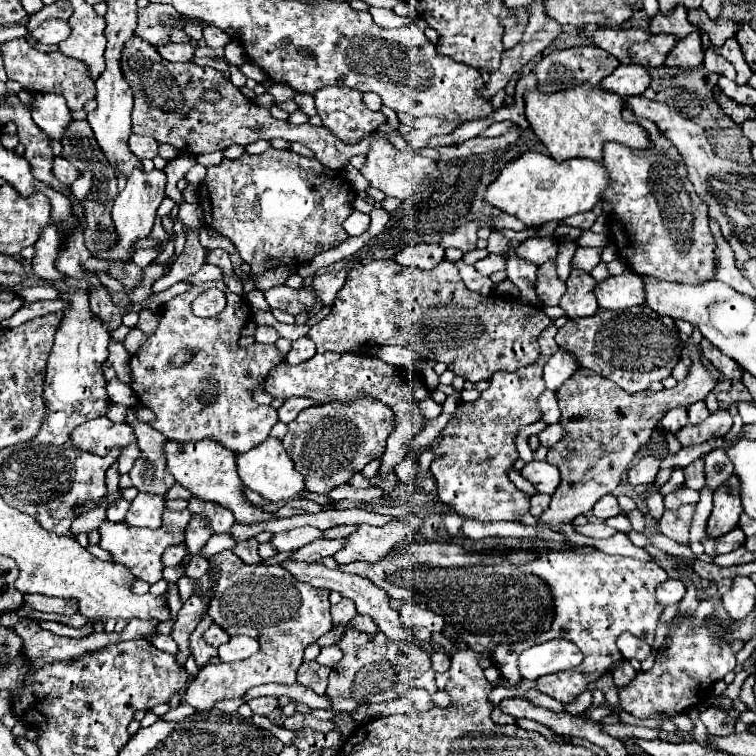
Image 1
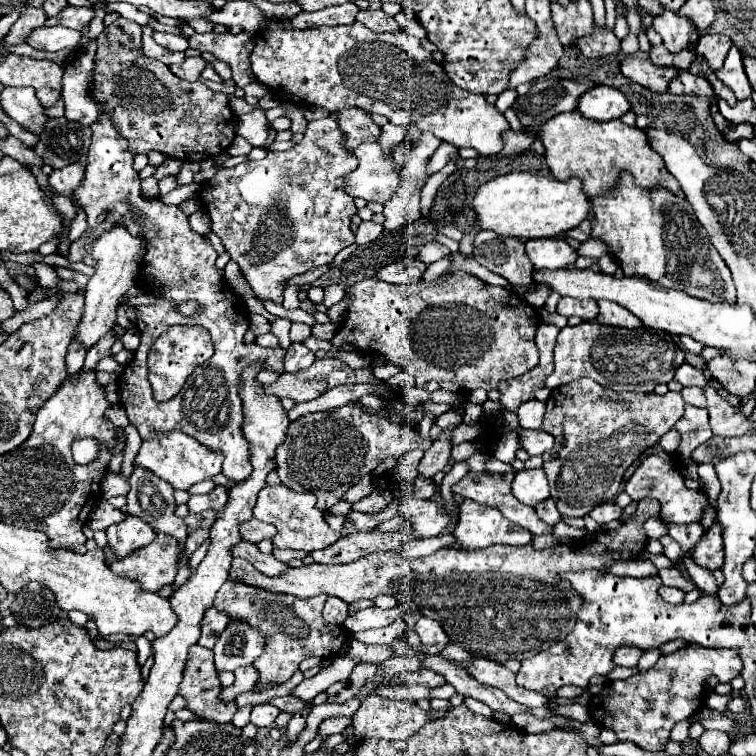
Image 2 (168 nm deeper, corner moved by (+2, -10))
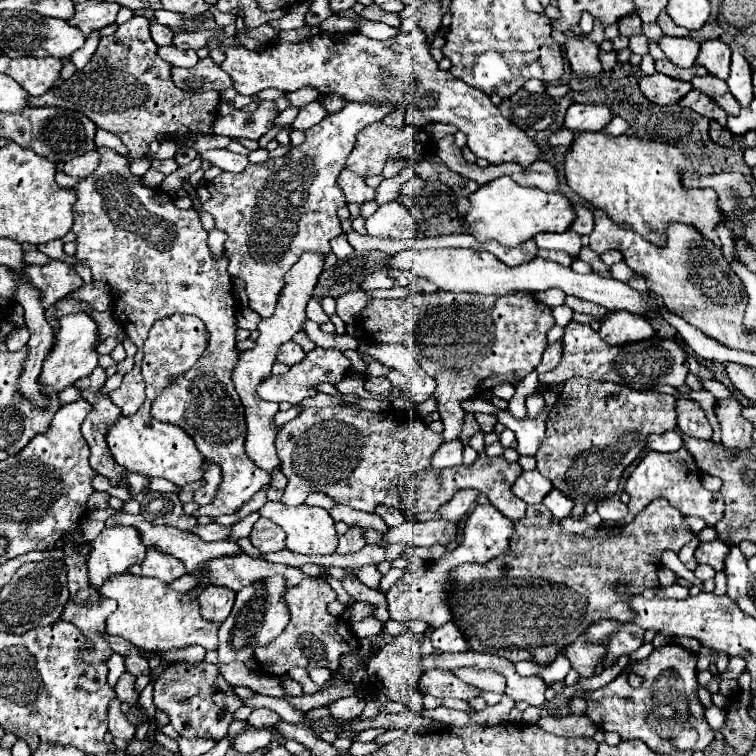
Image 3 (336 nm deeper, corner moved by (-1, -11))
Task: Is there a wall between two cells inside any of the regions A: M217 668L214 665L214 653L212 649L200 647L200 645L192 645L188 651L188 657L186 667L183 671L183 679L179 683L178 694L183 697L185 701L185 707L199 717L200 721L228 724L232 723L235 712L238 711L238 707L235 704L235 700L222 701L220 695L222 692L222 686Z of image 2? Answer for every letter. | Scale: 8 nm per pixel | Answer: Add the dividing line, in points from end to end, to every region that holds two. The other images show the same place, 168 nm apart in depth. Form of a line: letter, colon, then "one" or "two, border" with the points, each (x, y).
A: one

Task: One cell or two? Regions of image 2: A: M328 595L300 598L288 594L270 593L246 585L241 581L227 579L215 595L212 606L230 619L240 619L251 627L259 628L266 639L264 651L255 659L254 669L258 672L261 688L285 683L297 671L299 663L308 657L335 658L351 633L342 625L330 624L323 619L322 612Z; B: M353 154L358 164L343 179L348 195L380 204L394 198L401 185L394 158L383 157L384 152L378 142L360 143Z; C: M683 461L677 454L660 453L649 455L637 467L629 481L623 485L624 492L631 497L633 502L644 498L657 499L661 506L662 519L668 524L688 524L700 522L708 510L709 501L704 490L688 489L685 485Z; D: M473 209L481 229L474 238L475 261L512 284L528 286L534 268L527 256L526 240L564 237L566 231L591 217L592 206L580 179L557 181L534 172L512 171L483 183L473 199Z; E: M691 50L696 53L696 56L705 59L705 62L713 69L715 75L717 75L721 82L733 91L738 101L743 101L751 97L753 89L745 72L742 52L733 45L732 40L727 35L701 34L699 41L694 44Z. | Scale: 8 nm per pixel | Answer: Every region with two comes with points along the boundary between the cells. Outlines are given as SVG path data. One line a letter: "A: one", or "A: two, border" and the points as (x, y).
A: one
B: one
C: one
D: two, border (481, 230), (490, 229), (503, 236), (513, 236), (525, 240)
E: two, border (732, 44), (727, 51), (722, 66), (714, 71)

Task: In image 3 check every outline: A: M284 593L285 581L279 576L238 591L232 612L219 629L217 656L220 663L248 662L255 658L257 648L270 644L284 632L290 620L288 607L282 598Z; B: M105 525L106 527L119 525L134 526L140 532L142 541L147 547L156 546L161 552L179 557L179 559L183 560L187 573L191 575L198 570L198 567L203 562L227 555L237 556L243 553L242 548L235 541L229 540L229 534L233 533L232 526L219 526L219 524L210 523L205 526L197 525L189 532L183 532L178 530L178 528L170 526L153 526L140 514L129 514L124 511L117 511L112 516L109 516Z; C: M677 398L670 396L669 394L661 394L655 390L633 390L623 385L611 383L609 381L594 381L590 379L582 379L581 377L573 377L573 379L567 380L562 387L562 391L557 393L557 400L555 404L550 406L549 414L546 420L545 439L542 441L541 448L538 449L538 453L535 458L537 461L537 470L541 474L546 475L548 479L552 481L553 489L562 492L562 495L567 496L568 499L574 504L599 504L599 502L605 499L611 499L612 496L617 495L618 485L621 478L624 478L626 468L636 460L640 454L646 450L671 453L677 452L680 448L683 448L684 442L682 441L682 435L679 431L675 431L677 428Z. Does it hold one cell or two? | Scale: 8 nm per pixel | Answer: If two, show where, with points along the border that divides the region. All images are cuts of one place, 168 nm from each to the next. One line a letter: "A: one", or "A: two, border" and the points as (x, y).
A: one
B: two, border (189, 532), (199, 535), (205, 541), (228, 539)
C: two, border (674, 430), (670, 429), (653, 434), (647, 440), (646, 446), (648, 449)

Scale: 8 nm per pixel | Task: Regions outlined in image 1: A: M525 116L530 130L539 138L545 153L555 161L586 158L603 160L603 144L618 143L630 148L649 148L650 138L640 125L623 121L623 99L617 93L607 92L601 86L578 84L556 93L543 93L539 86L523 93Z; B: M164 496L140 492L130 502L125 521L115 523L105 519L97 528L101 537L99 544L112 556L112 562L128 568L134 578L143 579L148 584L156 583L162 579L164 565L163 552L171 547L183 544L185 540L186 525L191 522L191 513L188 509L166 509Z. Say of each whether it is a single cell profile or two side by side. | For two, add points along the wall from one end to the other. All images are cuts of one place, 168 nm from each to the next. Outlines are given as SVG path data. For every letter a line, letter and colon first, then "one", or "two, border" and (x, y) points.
A: one
B: two, border (166, 509), (161, 515), (161, 524), (154, 529), (132, 526), (124, 521)

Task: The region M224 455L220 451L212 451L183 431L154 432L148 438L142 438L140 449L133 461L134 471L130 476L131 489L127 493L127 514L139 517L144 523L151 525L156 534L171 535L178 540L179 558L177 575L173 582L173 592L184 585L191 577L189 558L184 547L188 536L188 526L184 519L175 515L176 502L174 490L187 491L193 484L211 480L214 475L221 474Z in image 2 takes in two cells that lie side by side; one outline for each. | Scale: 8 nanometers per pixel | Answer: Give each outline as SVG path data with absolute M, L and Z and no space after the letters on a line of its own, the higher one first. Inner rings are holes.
M183 431L154 432L148 438L142 438L140 449L135 454L134 468L147 469L159 479L172 485L173 490L187 491L193 484L211 480L214 475L221 474L224 455L220 451L212 451Z
M139 467L134 468L132 475L130 476L129 485L131 489L127 493L127 514L139 517L144 523L151 525L152 529L156 531L156 534L163 533L171 535L171 537L178 540L179 558L177 560L177 575L175 575L175 581L173 582L173 592L177 591L180 585L184 585L191 577L191 567L189 567L189 558L186 555L184 547L188 536L188 526L184 523L184 519L175 515L176 502L174 499L174 490L170 483L163 479L159 479L151 471L147 469L141 469Z

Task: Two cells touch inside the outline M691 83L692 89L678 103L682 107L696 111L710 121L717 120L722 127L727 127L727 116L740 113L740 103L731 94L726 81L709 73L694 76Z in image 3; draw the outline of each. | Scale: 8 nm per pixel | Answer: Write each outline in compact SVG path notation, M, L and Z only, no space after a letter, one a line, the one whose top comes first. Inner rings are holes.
M709 73L705 76L694 76L691 83L694 88L698 88L705 95L711 96L728 115L740 113L740 103L731 94L726 81Z
M692 87L680 99L678 104L682 107L690 108L702 116L706 116L710 121L717 120L722 127L727 127L727 116L729 116L727 112L724 111L724 108L719 107L711 96L705 95L698 88Z

